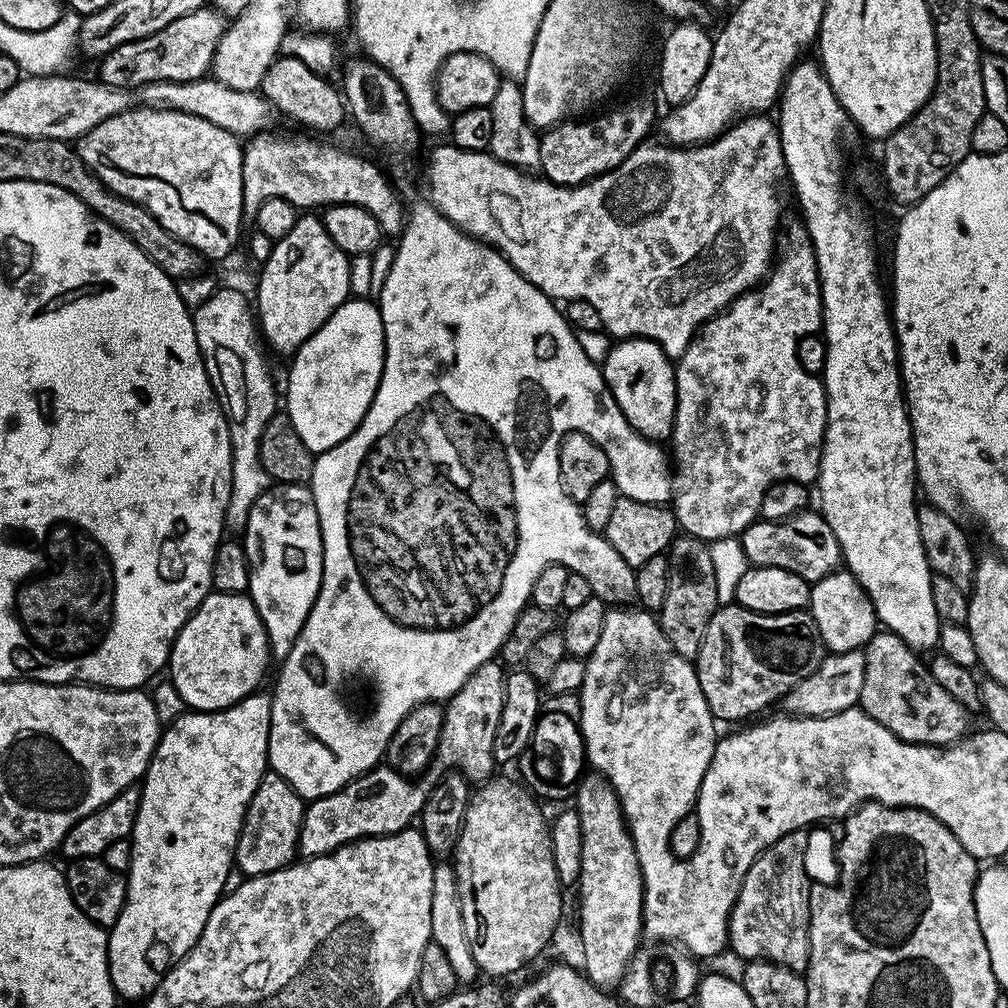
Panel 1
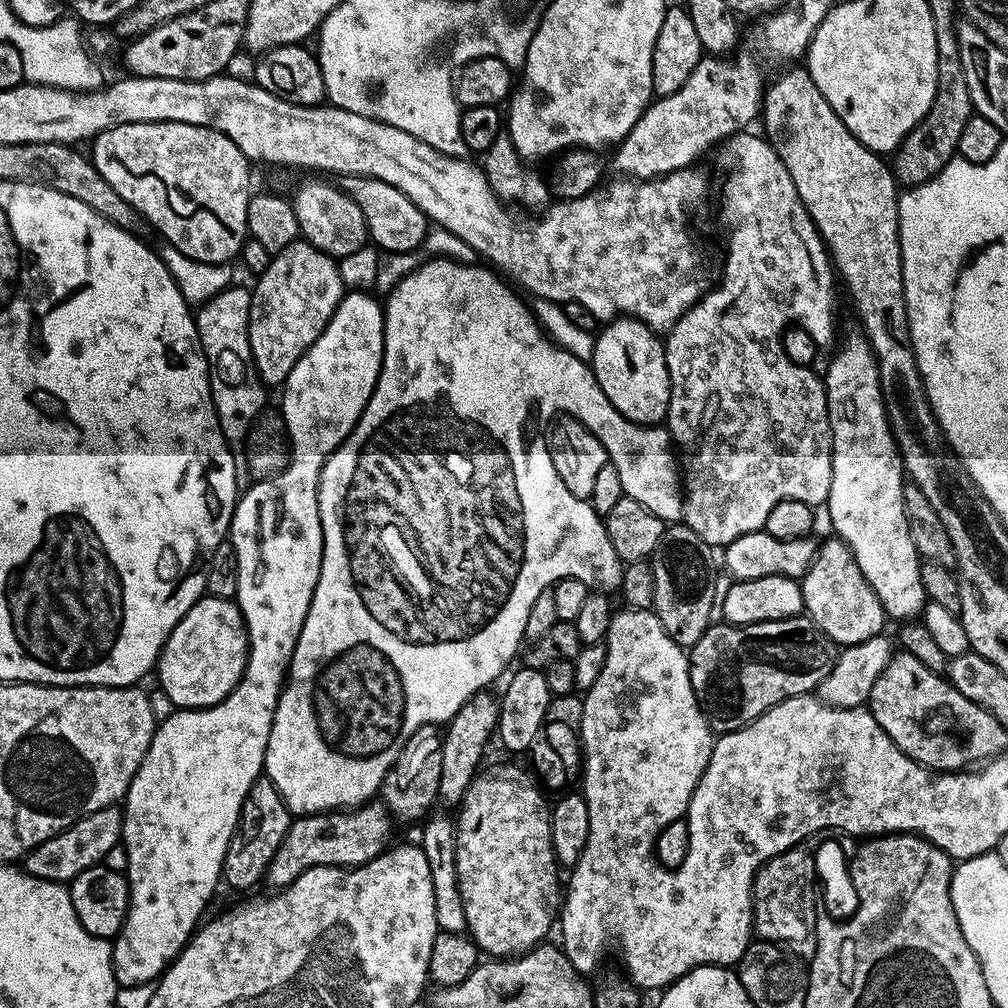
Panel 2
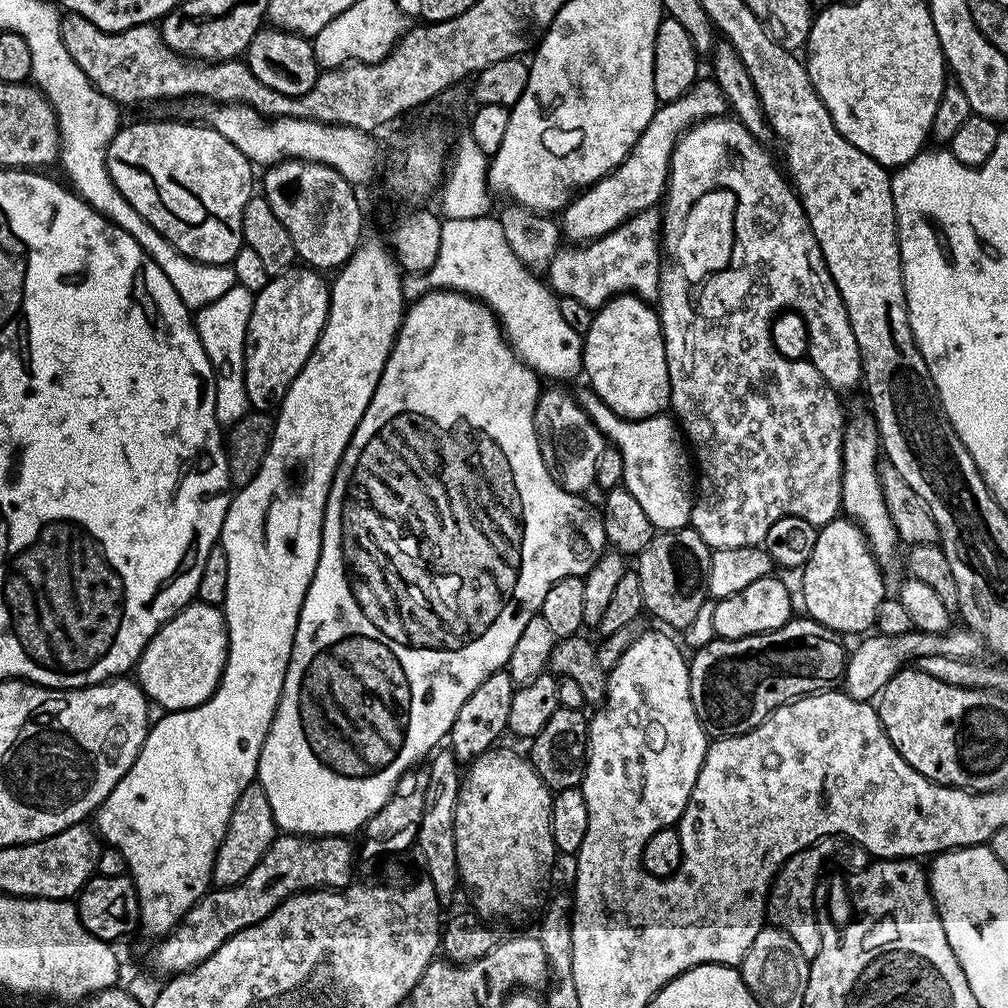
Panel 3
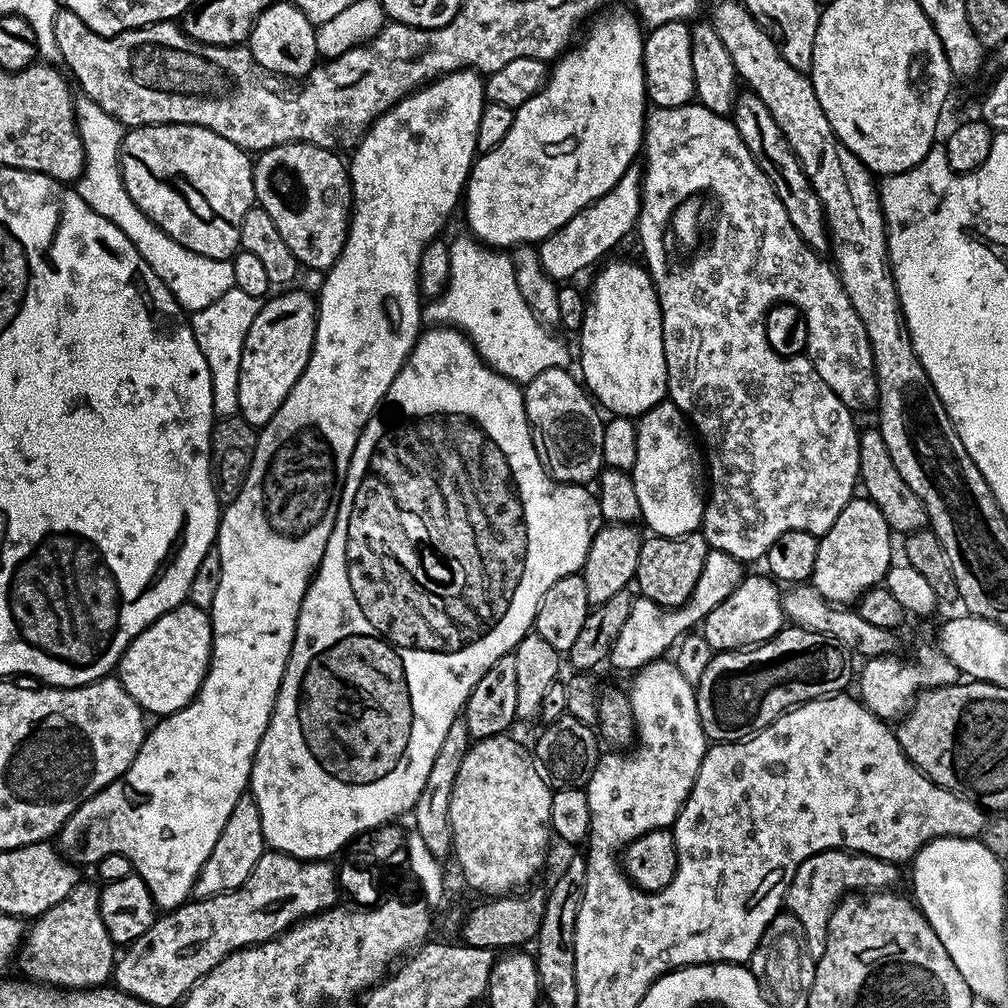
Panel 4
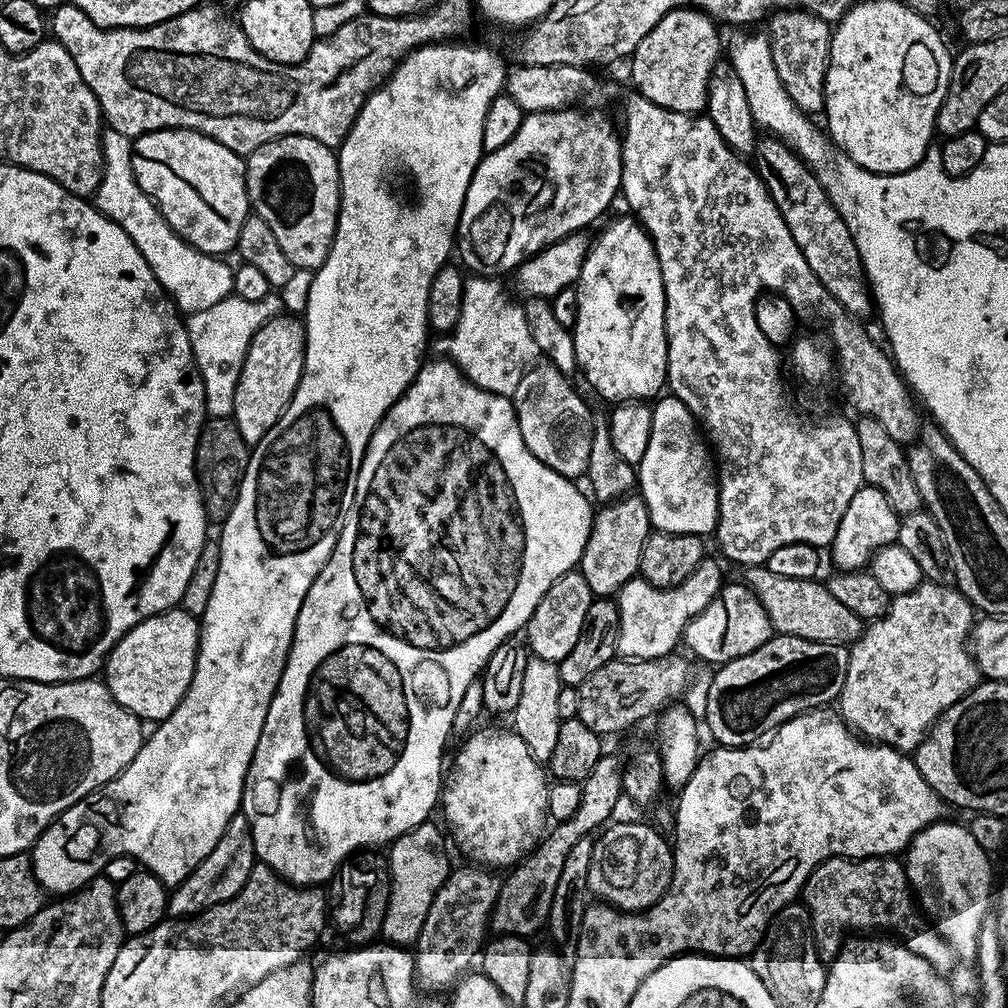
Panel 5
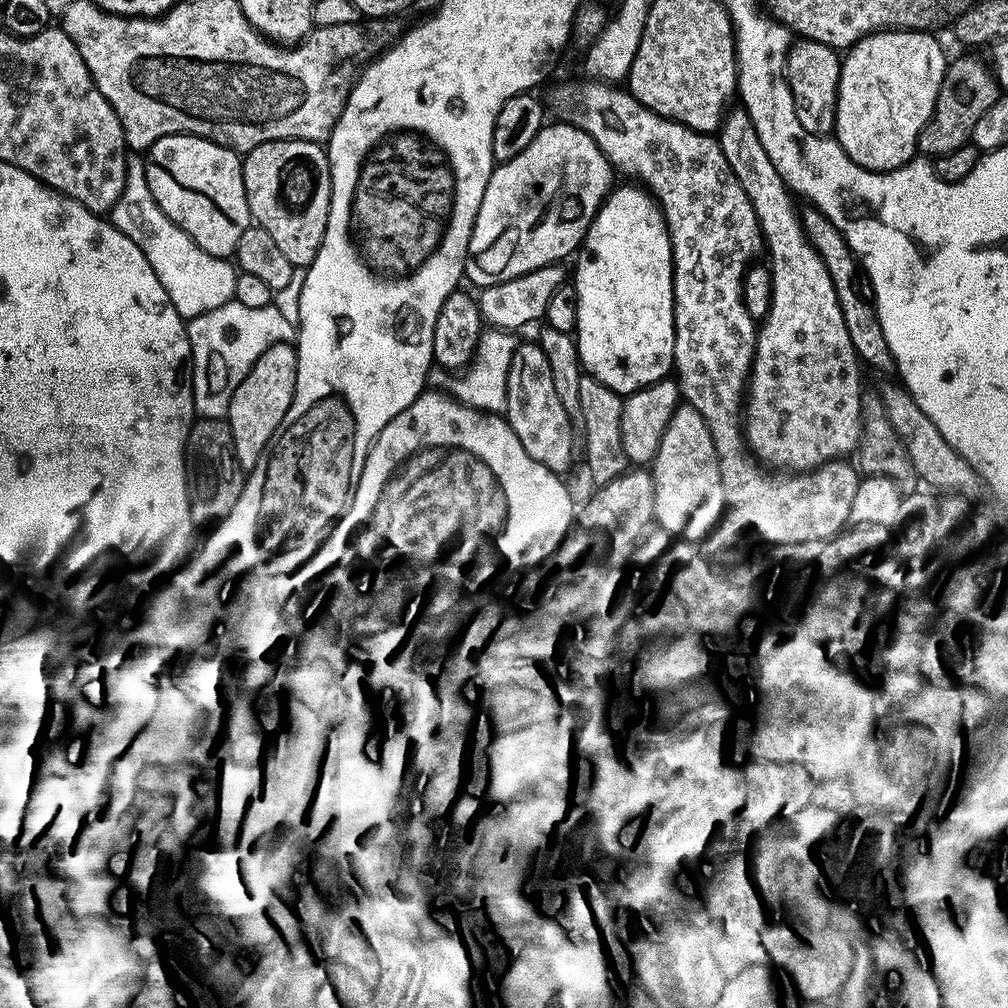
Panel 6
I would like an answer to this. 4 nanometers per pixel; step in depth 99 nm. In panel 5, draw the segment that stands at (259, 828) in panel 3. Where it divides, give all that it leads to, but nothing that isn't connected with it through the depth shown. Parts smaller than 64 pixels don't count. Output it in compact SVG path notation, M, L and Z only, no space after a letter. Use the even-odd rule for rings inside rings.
M237 814L226 826L222 838L218 838L214 850L206 854L204 861L181 884L171 889L168 912L176 918L187 918L234 898L242 890L242 886L246 886L252 865L257 863L257 860L252 827L243 814Z

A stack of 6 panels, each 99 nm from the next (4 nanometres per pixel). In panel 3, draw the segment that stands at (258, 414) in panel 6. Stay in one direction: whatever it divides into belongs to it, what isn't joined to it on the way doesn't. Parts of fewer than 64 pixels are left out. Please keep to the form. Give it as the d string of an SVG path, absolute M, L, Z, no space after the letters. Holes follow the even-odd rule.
M296 266L283 276L271 277L263 290L255 293L253 309L250 310L249 324L246 326L244 358L244 381L249 405L255 411L271 413L290 390L294 378L306 366L310 354L320 340L322 330L328 321L328 302L330 284L323 280L321 273L315 268Z

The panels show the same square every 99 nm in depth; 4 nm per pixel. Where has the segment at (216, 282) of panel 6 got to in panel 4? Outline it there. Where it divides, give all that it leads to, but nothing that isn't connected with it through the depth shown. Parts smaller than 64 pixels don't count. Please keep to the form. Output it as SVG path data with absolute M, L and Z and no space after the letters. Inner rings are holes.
M169 236L154 241L144 257L146 266L150 266L150 270L154 270L158 278L162 278L166 290L174 294L174 298L185 313L191 314L198 310L206 310L206 306L217 302L228 291L235 289L234 266L231 259L219 260L218 258L206 258L202 254L194 254L194 250L186 250L186 246L174 242L174 238Z

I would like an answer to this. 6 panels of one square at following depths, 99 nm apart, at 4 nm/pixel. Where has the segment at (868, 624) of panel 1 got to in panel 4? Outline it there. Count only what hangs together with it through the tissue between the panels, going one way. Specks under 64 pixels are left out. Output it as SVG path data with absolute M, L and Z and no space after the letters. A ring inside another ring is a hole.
M854 498L844 507L842 514L834 518L834 526L819 537L818 558L814 558L810 584L832 604L848 606L859 601L863 592L883 581L893 563L892 539L894 533L886 518L882 518L882 510L878 510L870 499Z

